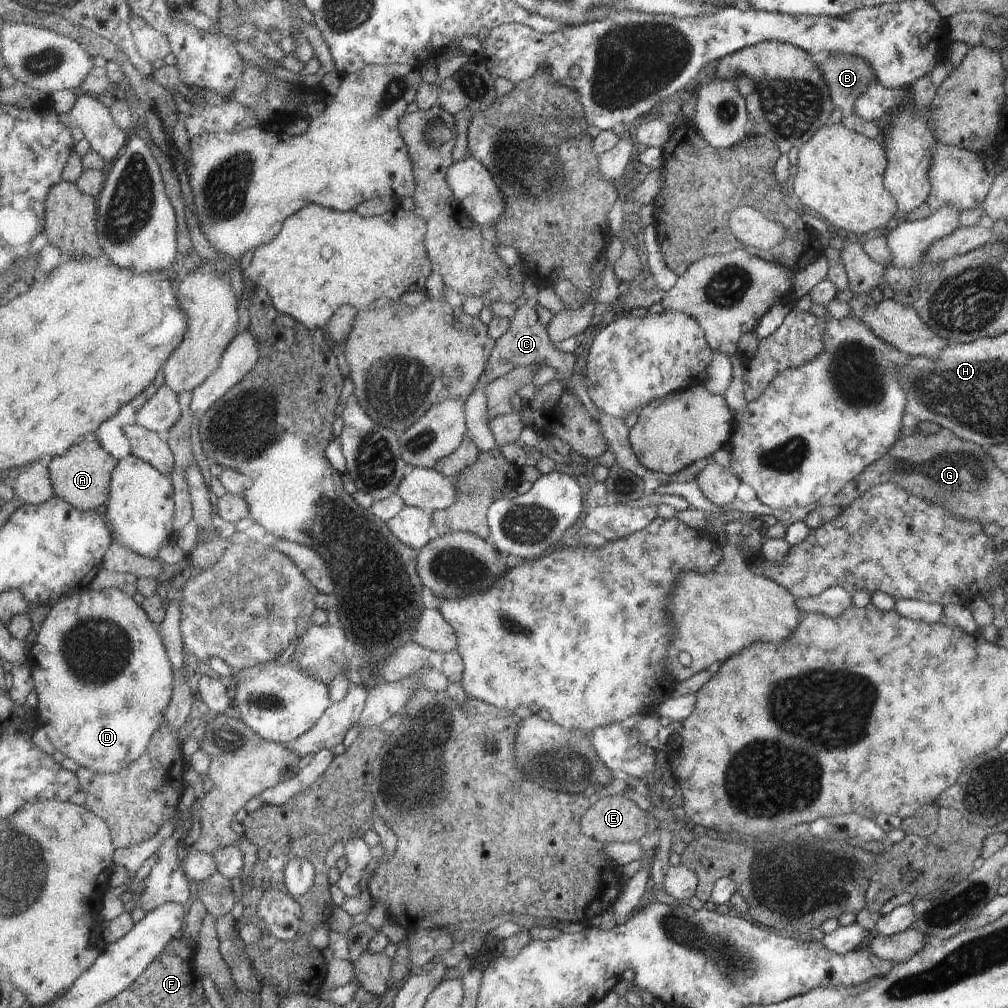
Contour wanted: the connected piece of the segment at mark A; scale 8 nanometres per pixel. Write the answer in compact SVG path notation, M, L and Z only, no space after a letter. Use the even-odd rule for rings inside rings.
M88 438L73 445L62 457L52 457L46 461L50 472L52 485L57 496L68 500L79 510L97 510L103 506L112 488L112 474L115 472L119 460L115 455L105 452L103 446L95 438Z

